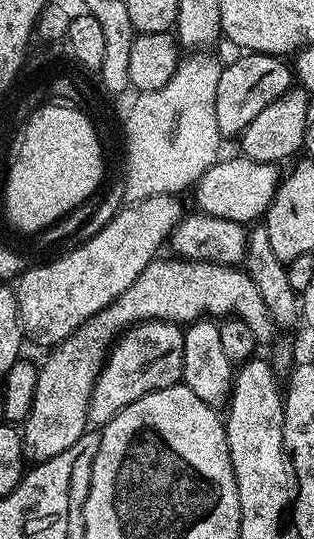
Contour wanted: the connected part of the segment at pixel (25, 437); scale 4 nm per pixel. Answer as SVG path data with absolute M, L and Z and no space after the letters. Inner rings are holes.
M180 258L161 259L153 259L147 266L147 270L143 270L143 274L139 274L139 278L135 278L135 282L131 282L131 286L127 286L127 290L123 294L119 294L119 298L115 298L115 302L111 302L103 310L99 310L99 314L87 318L87 322L83 322L83 326L76 328L62 344L56 345L50 351L53 353L45 361L40 361L33 401L29 407L27 418L19 428L21 447L26 461L40 462L50 460L55 454L63 454L63 450L67 450L67 446L73 445L85 433L89 424L91 390L95 386L101 368L105 365L105 358L117 337L126 328L133 327L134 324L142 324L145 320L166 320L172 324L188 326L194 320L202 318L236 318L247 322L247 326L251 326L251 331L255 334L258 342L265 342L272 338L273 332L275 333L275 325L267 310L267 302L263 302L259 290L255 290L255 282L251 282L249 275L240 267Z

